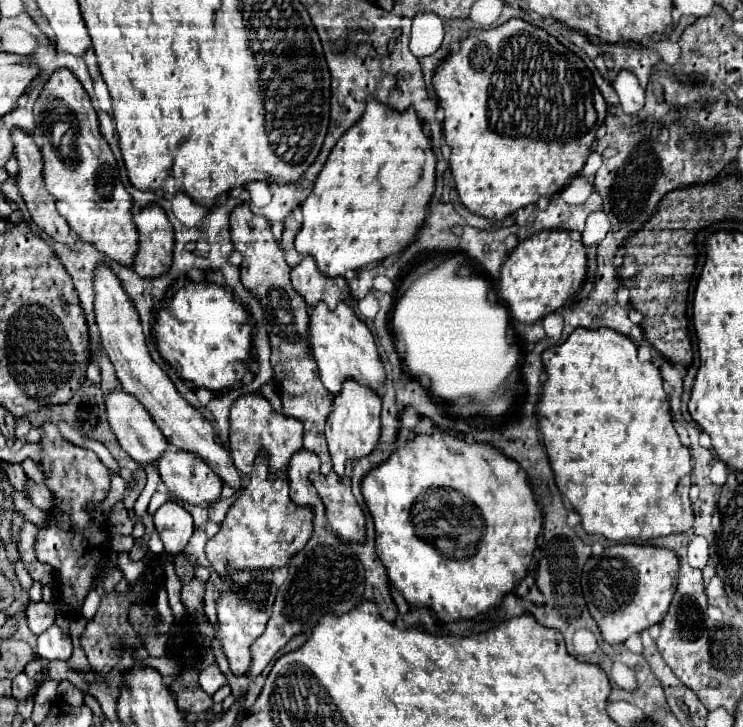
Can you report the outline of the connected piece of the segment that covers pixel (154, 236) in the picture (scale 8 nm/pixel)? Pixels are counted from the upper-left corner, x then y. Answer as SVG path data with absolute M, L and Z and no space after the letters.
M146 205L134 213L138 229L138 253L134 257L134 271L140 277L158 277L170 269L174 231L160 205Z

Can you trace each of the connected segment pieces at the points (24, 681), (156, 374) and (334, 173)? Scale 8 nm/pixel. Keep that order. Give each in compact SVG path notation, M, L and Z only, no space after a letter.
M22 671L22 673L18 673L18 675L12 679L12 697L14 697L16 701L28 701L28 699L32 699L32 697L38 693L38 689L40 689L42 683L44 683L44 677L42 677L40 681L34 681L34 679L30 679L30 677Z
M100 263L100 267L94 269L94 313L96 313L96 325L100 329L102 347L108 353L110 361L116 367L116 375L120 379L120 385L124 391L138 397L138 401L146 407L154 423L160 427L164 437L178 449L188 449L196 455L200 455L220 477L226 485L232 489L240 489L240 473L236 471L232 457L228 457L228 451L216 441L216 433L212 425L202 417L198 409L188 405L170 377L154 363L154 359L148 353L140 317L136 313L136 307L132 305L132 299L124 293L124 287L120 285L120 279L106 263Z
M368 99L364 115L332 147L312 193L300 205L304 221L294 239L296 251L312 255L328 277L400 253L424 225L426 205L434 193L434 169L436 155L416 111L396 113Z

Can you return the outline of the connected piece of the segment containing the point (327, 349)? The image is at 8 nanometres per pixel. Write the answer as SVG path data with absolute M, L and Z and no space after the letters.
M340 301L340 305L334 311L330 311L324 303L316 303L314 307L310 307L308 313L310 313L308 343L310 343L312 355L318 363L318 371L320 371L320 379L322 379L324 387L332 395L336 395L342 387L342 381L346 377L352 377L358 383L368 385L374 391L382 393L382 383L384 383L386 373L380 363L374 337L372 337L370 329L366 327L366 323L360 321L356 317L356 313L344 301Z

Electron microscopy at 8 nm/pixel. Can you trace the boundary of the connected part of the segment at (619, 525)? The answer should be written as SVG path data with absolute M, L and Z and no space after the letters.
M604 327L602 329L574 329L564 343L548 347L542 353L542 363L544 363L544 371L546 371L548 379L544 381L542 397L536 403L538 429L542 433L542 443L548 453L556 485L558 485L560 493L564 493L570 499L574 511L580 515L584 531L590 535L604 535L606 539L612 539L612 541L624 541L624 539L644 539L646 541L646 539L654 539L654 537L688 531L694 523L694 509L692 509L690 495L688 495L690 493L690 475L692 475L690 449L680 441L680 437L672 425L668 395L662 387L660 371L650 361L638 359L636 345L628 337L624 337L612 329L604 329Z

